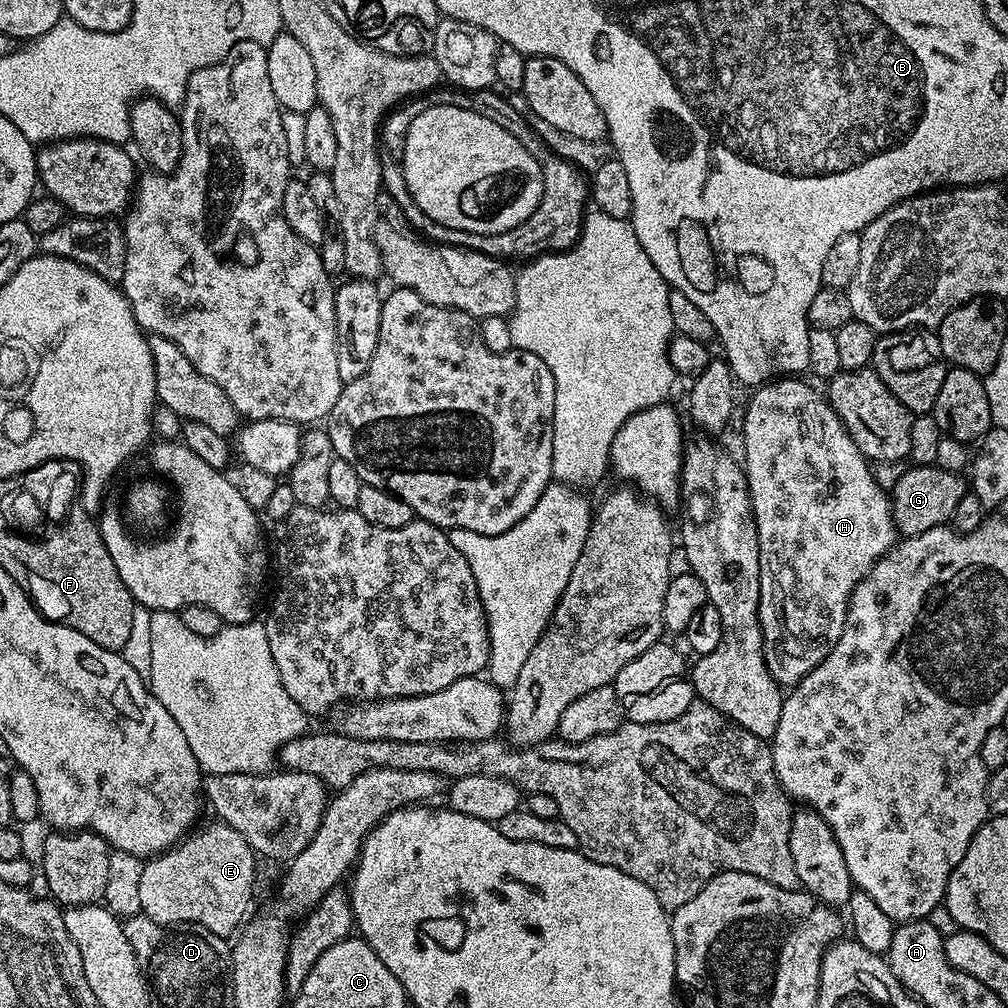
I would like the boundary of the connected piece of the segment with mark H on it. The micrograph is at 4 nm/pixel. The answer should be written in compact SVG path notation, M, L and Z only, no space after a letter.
M777 378L769 383L759 385L756 392L748 400L748 409L744 412L744 460L742 467L744 477L748 480L748 493L752 499L752 516L756 520L758 530L758 546L760 547L760 601L758 602L758 618L764 639L764 657L766 666L772 677L781 686L794 686L814 666L818 666L830 654L830 650L838 642L848 617L848 603L852 591L864 581L865 576L885 554L897 543L898 533L892 520L892 501L889 493L880 488L873 476L869 461L858 450L858 446L848 437L844 425L840 423L831 404L823 395L820 396L804 381L804 378Z

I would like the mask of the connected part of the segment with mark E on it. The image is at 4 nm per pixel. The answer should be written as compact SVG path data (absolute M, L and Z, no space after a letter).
M221 822L213 823L197 827L180 843L145 863L140 880L140 910L159 924L197 924L228 938L245 923L244 915L252 904L258 856L237 830Z

